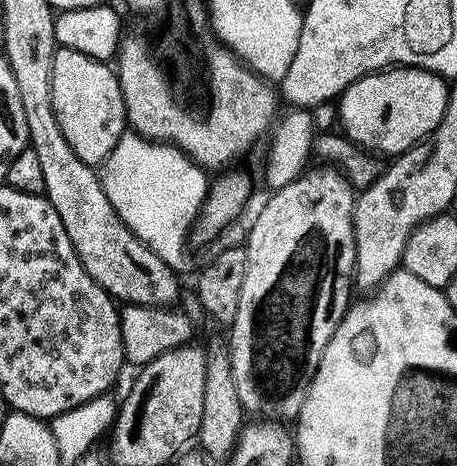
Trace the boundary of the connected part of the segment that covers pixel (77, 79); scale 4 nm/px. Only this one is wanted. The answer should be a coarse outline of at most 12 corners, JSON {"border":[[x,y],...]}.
{"border":[[54,50],[51,104],[94,168],[126,133],[116,69]]}

